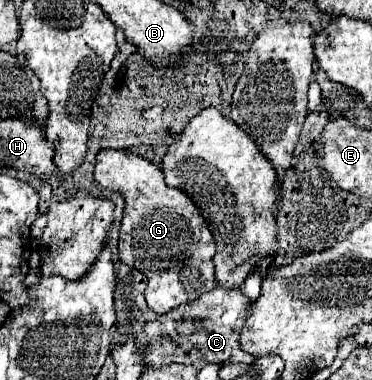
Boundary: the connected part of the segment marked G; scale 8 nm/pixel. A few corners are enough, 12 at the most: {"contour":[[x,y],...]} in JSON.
{"contour":[[101,149],[95,181],[125,197],[119,261],[145,299],[215,289],[213,235],[151,161]]}

